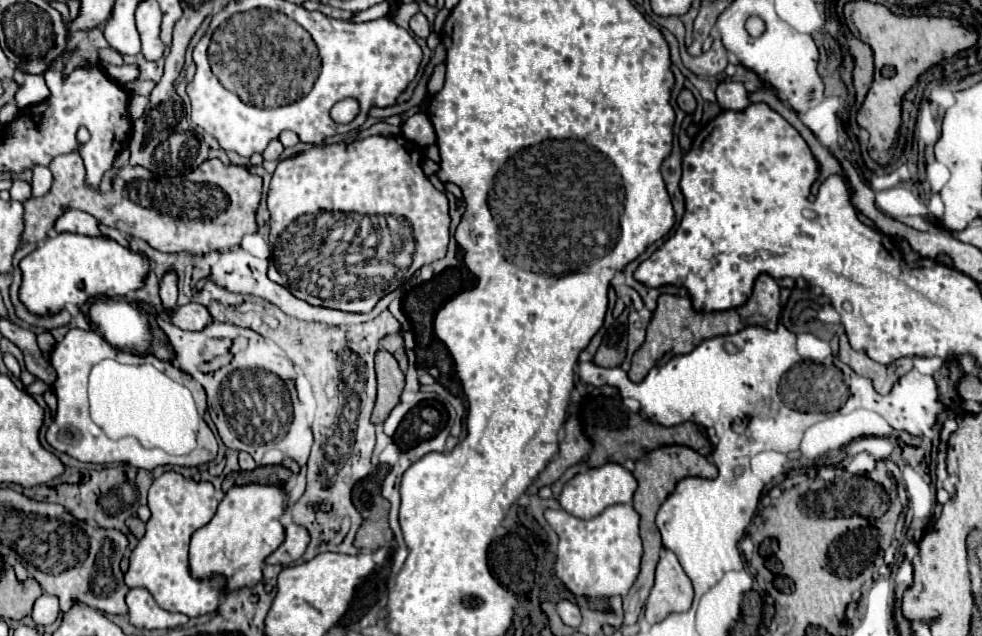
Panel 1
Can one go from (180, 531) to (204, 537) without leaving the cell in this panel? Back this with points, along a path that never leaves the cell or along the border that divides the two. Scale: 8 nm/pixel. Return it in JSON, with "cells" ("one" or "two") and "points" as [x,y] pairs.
{"cells":"two","points":[[219,501],[219,507],[211,521],[202,528],[199,528],[190,539],[188,561],[191,575]]}

